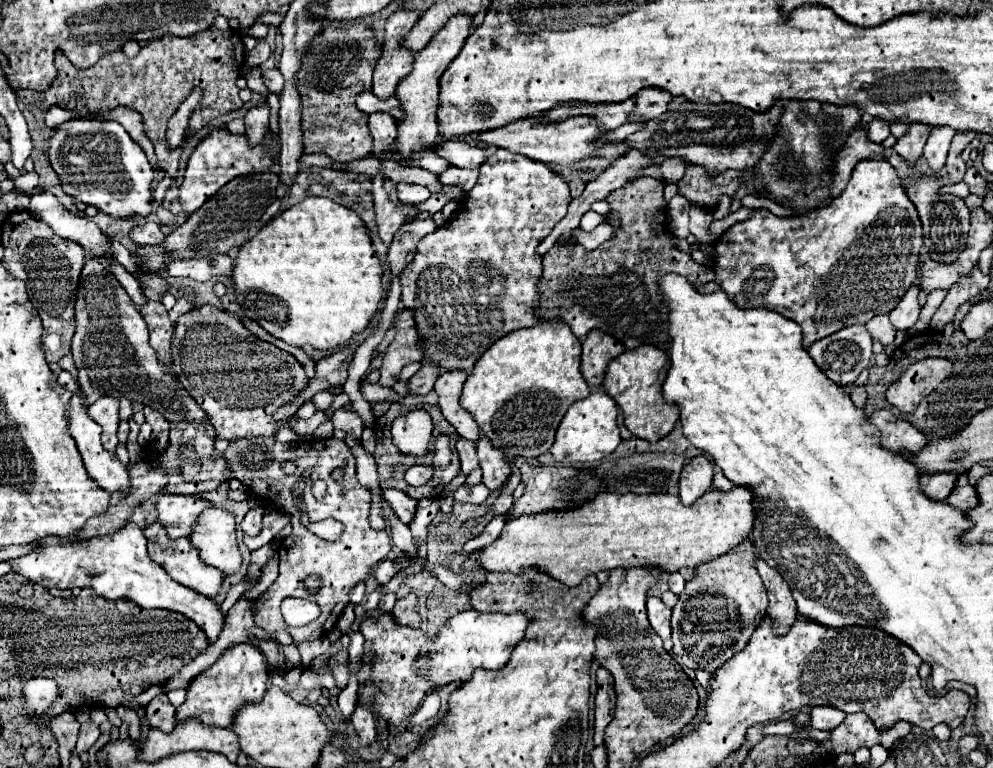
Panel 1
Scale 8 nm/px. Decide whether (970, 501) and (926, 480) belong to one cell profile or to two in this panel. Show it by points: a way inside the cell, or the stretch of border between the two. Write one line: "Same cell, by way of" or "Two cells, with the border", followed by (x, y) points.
Two cells, with the border (944, 501), (950, 495), (950, 492), (952, 492), (952, 490), (955, 488), (955, 481), (957, 480), (957, 475)

